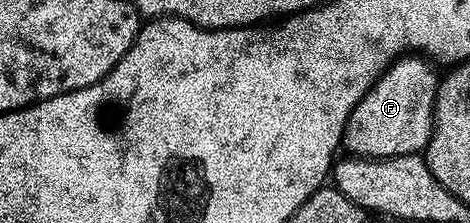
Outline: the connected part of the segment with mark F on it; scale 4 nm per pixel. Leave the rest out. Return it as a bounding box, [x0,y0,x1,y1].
[344,56,439,158]

